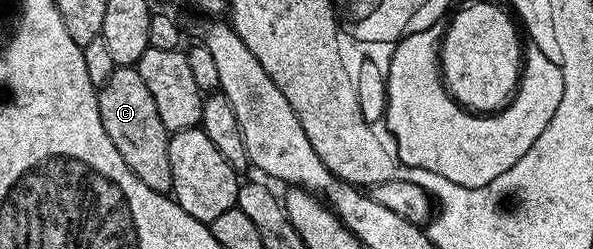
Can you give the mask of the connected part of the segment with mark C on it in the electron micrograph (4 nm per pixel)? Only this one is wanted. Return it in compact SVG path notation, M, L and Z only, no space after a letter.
M131 65L114 68L111 79L97 89L97 102L103 131L107 131L111 143L115 143L115 151L123 155L123 163L127 163L151 191L168 194L173 188L169 158L171 134L163 127L163 119L159 119L159 107L155 107L155 99L147 83L143 83L143 75Z

